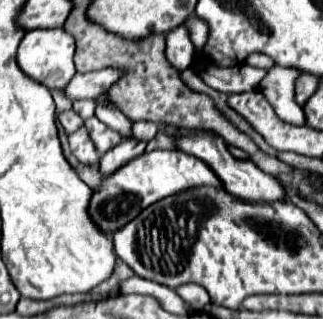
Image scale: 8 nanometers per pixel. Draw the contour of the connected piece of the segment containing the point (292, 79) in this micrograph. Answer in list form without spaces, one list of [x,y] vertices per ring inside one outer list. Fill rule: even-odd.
[[[272,66],[260,82],[260,92],[272,104],[281,120],[294,126],[305,124],[303,109],[295,101],[295,84],[300,72],[294,68]]]

